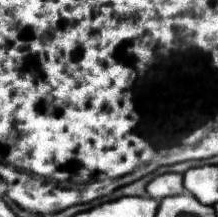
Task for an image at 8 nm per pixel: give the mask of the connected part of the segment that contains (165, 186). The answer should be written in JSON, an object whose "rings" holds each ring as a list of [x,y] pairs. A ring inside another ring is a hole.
{"rings":[[[179,173],[157,175],[147,183],[145,189],[147,189],[149,197],[153,197],[153,199],[179,195],[179,193],[183,193],[183,175],[179,175]]]}

